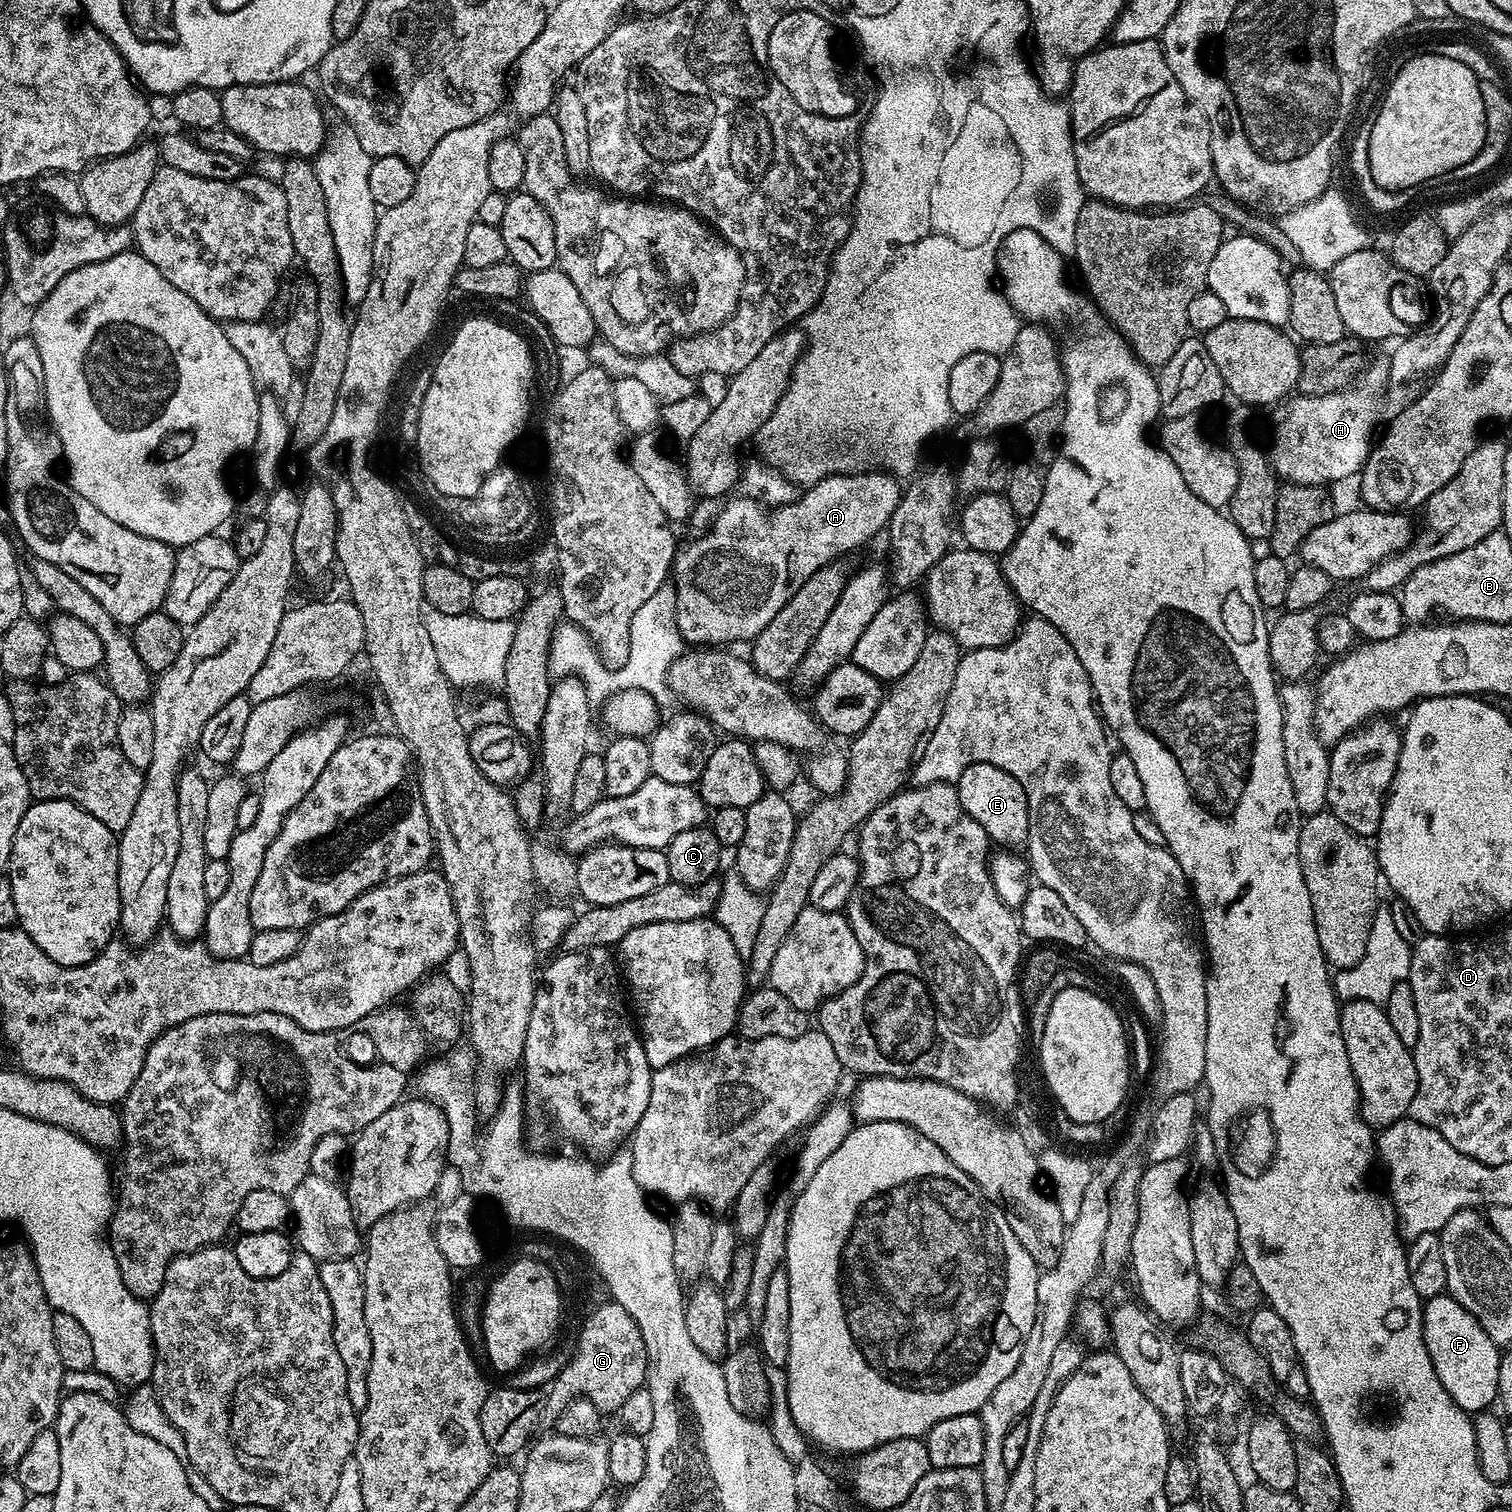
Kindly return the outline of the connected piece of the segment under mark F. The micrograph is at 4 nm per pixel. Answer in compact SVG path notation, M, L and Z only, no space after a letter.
M1447 1294L1423 1301L1424 1341L1430 1350L1430 1360L1438 1374L1438 1382L1454 1398L1461 1410L1469 1414L1479 1414L1491 1409L1497 1403L1498 1372L1500 1370L1501 1349L1482 1330L1478 1318L1466 1310L1457 1300Z

